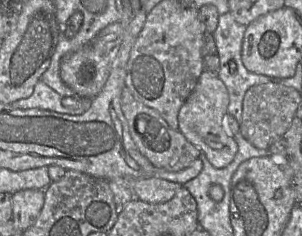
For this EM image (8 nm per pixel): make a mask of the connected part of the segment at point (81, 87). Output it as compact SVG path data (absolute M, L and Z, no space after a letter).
M115 22L107 25L89 43L62 57L60 63L62 81L79 97L94 98L106 84L122 41L123 28L121 23Z

